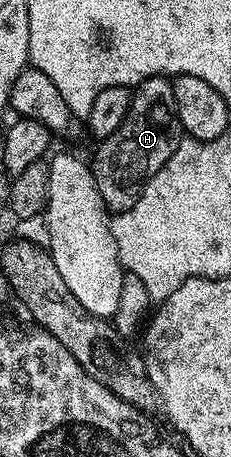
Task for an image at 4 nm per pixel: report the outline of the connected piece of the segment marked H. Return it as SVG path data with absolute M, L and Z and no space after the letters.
M152 76L132 89L133 101L123 126L103 141L91 167L98 180L99 193L110 213L125 212L141 195L145 181L154 176L175 154L183 138L181 118L173 98L173 80L167 76Z

